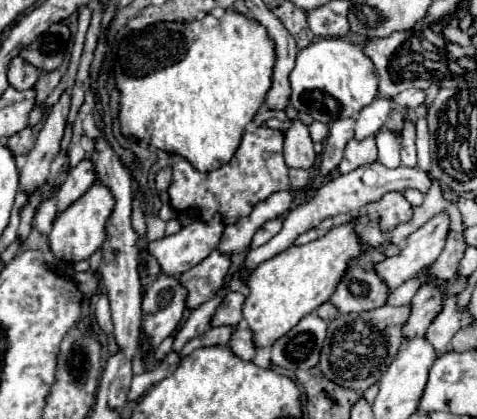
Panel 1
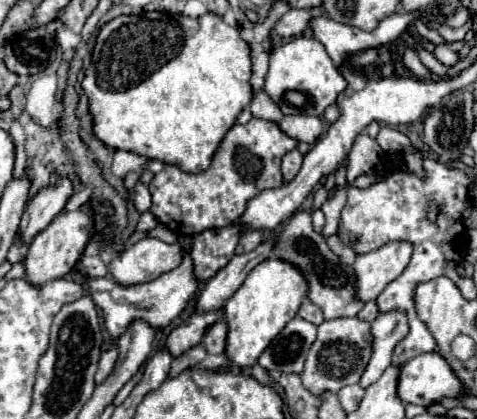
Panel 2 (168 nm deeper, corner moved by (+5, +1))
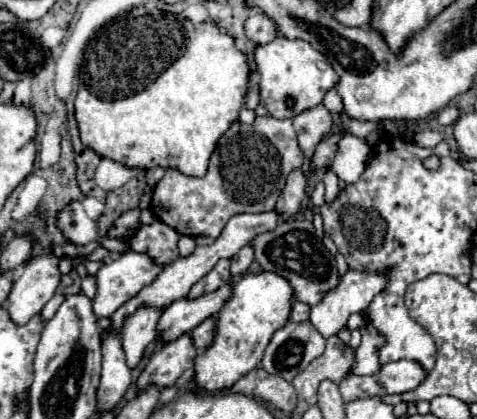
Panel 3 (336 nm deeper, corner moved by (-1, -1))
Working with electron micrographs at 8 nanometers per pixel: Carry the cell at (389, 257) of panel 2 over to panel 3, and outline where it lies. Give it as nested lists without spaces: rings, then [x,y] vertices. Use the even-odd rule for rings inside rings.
[[[348,270],[342,276],[342,282],[338,284],[336,290],[328,292],[322,302],[318,302],[316,306],[312,306],[310,312],[310,322],[316,326],[316,330],[328,338],[340,332],[340,328],[346,326],[348,318],[354,312],[364,312],[364,308],[368,308],[368,304],[384,290],[384,276],[376,276],[376,272],[356,272],[356,270]]]

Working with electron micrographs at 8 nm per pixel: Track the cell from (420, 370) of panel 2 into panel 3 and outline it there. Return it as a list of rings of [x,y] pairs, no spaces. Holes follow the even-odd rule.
[[[398,360],[384,364],[376,378],[380,384],[384,384],[388,394],[404,394],[418,388],[424,382],[426,372],[414,360]]]

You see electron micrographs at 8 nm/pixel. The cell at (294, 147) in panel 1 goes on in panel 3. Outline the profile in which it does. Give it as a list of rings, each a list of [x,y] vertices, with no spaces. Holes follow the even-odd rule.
[[[296,168],[288,174],[286,188],[282,190],[276,202],[276,210],[282,212],[282,220],[292,220],[298,214],[304,198],[306,198],[306,176],[300,168]]]

